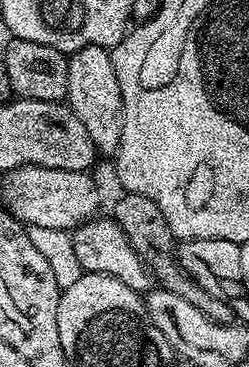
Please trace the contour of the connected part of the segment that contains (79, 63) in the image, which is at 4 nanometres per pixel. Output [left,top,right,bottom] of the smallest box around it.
[67,46,123,155]

